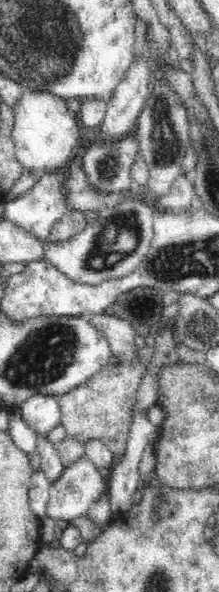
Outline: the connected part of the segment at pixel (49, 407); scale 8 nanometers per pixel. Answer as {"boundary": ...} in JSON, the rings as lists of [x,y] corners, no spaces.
{"boundary":[[[34,395],[19,408],[20,417],[38,432],[47,435],[61,424],[60,395]]]}

